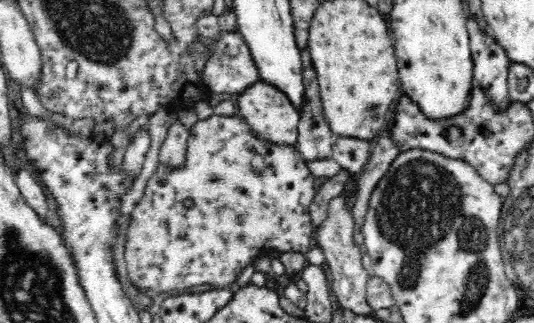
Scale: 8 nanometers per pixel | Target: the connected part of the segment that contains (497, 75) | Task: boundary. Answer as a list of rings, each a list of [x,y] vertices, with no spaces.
[[[467,18],[466,27],[470,34],[475,84],[482,89],[495,110],[504,112],[513,102],[508,91],[510,61],[500,44],[480,30],[476,20]]]

